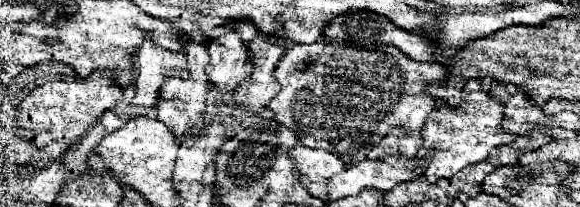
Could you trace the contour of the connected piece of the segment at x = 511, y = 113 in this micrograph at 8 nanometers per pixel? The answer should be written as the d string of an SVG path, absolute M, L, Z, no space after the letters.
M515 93L513 97L507 99L507 103L503 107L503 117L513 119L517 125L521 125L525 129L535 129L537 127L535 123L545 121L541 107L533 107L533 103L525 103L525 99L521 99L519 93Z

